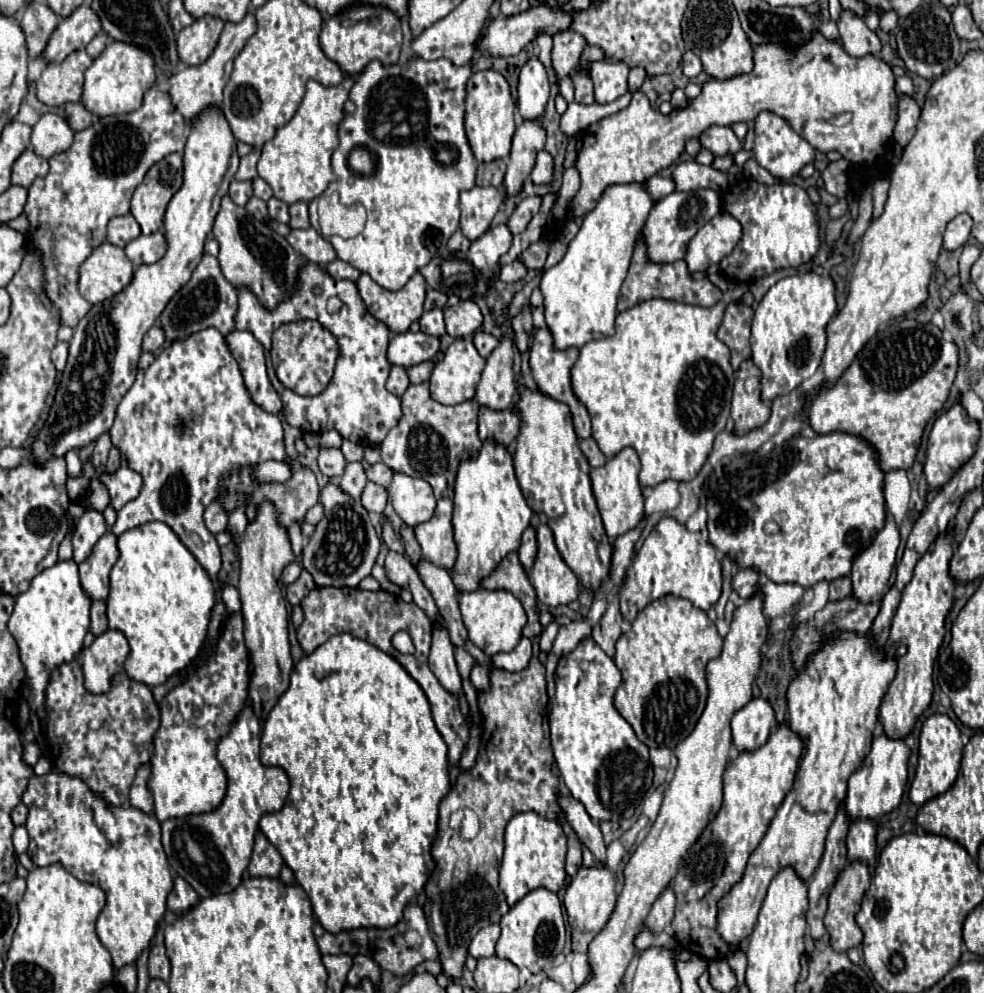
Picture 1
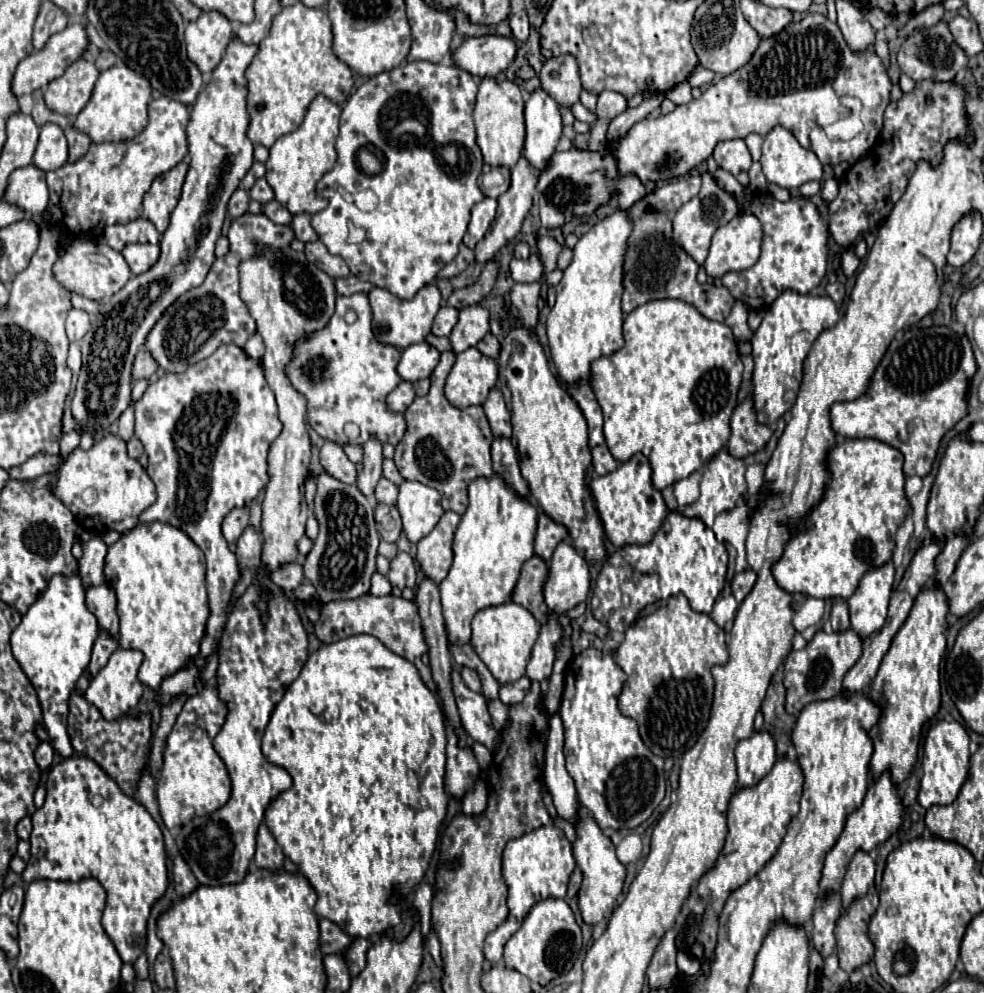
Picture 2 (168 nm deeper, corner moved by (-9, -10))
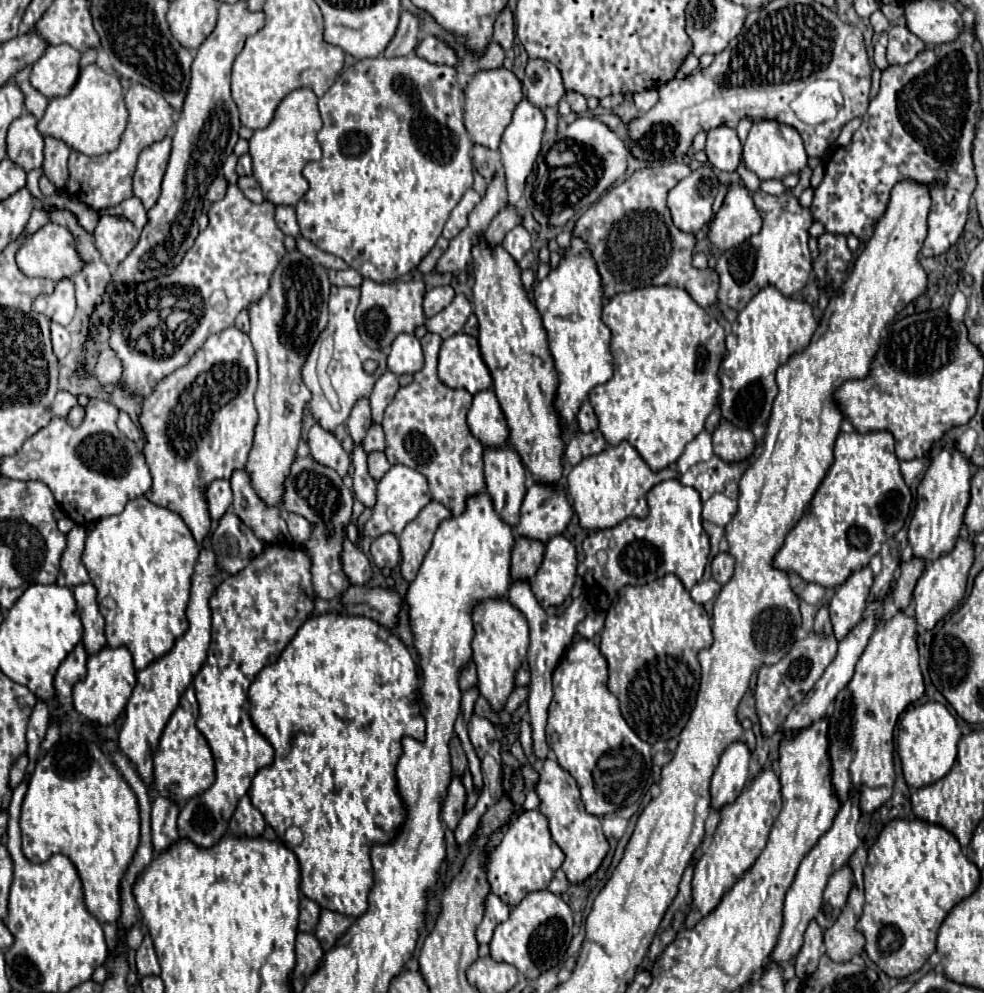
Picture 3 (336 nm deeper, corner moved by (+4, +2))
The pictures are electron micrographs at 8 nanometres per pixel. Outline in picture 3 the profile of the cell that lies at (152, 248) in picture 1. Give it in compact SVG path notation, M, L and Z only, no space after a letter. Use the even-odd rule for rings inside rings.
M105 214L99 218L99 224L93 232L95 246L101 252L103 262L115 268L119 266L125 256L133 250L139 240L139 230L127 222L127 218L119 218L113 214Z

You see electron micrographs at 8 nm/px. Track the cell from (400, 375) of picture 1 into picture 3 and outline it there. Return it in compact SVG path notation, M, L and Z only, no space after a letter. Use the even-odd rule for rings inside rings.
M385 372L377 382L375 388L369 396L371 400L371 410L373 410L373 422L381 424L383 420L383 410L389 406L389 402L393 400L395 392L399 390L399 380L393 372Z

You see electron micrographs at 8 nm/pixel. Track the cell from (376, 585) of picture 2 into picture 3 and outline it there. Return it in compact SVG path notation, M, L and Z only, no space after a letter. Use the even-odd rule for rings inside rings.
M343 538L343 572L355 586L363 586L371 578L369 558L349 538Z

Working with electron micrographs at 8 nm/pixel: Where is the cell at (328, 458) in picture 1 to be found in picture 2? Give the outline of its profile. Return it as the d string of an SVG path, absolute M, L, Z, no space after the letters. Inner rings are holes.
M326 442L320 450L320 462L324 470L344 484L356 482L356 466L348 460L344 450L336 442Z

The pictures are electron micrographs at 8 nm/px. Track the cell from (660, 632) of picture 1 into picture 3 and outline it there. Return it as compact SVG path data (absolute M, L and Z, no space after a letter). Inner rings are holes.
M675 574L619 590L619 598L605 618L599 648L609 664L609 692L619 698L623 718L641 740L655 744L681 734L699 690L701 666L697 652L711 646L711 642L705 608L691 600Z

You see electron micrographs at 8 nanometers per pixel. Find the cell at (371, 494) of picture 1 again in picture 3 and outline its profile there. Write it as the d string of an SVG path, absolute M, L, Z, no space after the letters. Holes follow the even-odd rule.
M371 452L371 454L369 454L369 474L371 474L375 480L383 478L383 474L385 474L389 468L391 468L391 464L387 462L385 452Z

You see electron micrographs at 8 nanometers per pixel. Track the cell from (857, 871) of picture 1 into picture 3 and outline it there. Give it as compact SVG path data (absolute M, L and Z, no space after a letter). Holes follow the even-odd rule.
M853 886L841 916L831 928L825 930L825 948L827 948L827 956L833 962L849 962L855 954L863 952L865 938L855 928L863 912L863 902L865 902L863 892L857 886Z

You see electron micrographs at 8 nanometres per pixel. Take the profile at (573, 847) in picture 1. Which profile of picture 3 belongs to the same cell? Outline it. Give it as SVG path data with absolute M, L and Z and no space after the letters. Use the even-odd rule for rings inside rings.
M557 870L555 876L553 876L553 880L551 880L551 884L549 884L549 890L553 894L563 894L567 890L567 886L569 886L569 880L567 880L565 872L563 870Z

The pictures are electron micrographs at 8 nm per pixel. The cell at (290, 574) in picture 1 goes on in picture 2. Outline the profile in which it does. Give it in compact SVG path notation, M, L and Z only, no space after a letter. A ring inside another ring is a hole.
M296 562L296 564L288 564L288 566L282 566L282 568L278 568L272 576L270 576L270 580L276 584L276 586L280 586L282 590L286 590L286 592L294 592L300 584L302 584L302 580L304 580L304 576L302 576L302 566Z

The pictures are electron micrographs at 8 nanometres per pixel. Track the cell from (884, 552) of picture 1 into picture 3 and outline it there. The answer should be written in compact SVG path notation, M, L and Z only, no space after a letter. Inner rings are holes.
M863 568L859 572L853 572L847 578L847 582L837 590L837 594L831 598L829 618L837 640L843 640L863 620L871 584L873 584L871 570Z

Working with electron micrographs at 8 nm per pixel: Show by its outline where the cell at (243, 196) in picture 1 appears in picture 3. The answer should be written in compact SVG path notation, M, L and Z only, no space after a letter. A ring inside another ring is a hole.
M217 174L215 182L211 182L211 186L207 188L205 198L209 202L217 202L217 200L221 200L225 196L225 192L227 192L227 180L223 178L223 174Z

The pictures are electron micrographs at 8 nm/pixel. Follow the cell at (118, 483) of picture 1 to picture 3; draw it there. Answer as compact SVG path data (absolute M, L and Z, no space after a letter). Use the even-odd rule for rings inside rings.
M89 398L81 426L73 428L67 418L51 418L43 430L23 442L15 456L1 460L1 474L47 484L65 516L79 526L121 514L131 498L143 496L151 488L151 474L137 444L119 432L117 414L119 410L111 402Z

